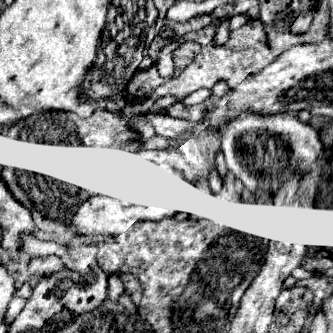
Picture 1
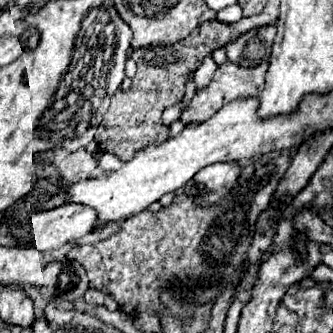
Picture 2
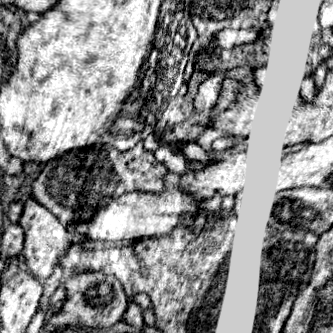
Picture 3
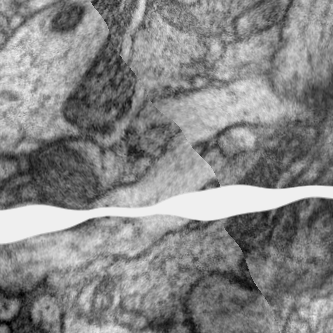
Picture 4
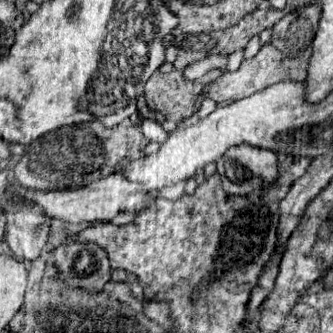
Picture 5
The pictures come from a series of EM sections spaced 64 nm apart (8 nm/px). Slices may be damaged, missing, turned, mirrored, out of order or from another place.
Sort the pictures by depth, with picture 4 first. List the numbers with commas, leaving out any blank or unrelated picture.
4, 2, 5, 3, 1

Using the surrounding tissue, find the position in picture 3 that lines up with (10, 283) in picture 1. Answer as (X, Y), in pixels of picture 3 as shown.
(36, 286)

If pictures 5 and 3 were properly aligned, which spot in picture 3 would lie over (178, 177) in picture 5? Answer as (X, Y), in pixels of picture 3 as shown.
(190, 205)

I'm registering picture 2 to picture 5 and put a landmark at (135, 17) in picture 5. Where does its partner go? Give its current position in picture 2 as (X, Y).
(103, 34)

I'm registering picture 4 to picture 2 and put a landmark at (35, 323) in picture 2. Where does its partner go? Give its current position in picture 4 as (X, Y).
(63, 320)

